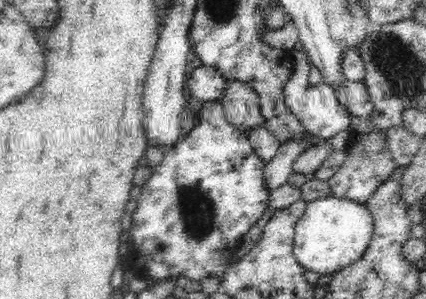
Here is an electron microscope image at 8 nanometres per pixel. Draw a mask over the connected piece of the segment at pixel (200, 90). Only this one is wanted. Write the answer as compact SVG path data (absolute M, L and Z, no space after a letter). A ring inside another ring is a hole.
M199 66L189 77L189 93L200 102L220 101L226 91L227 79L213 66Z

